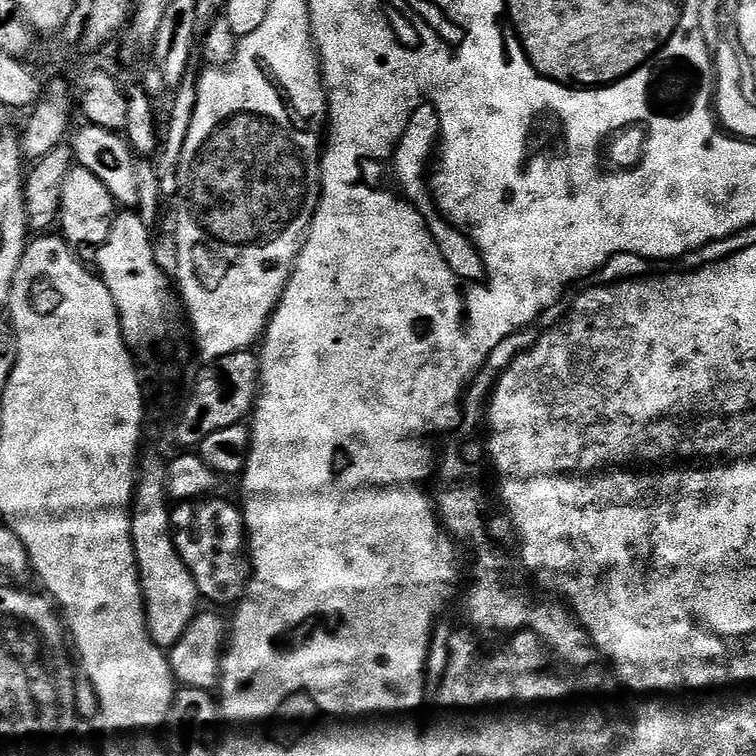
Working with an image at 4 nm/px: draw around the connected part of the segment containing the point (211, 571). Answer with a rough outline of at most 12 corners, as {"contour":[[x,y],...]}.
{"contour":[[201,498],[172,537],[201,597],[232,606],[250,575],[244,513]]}

